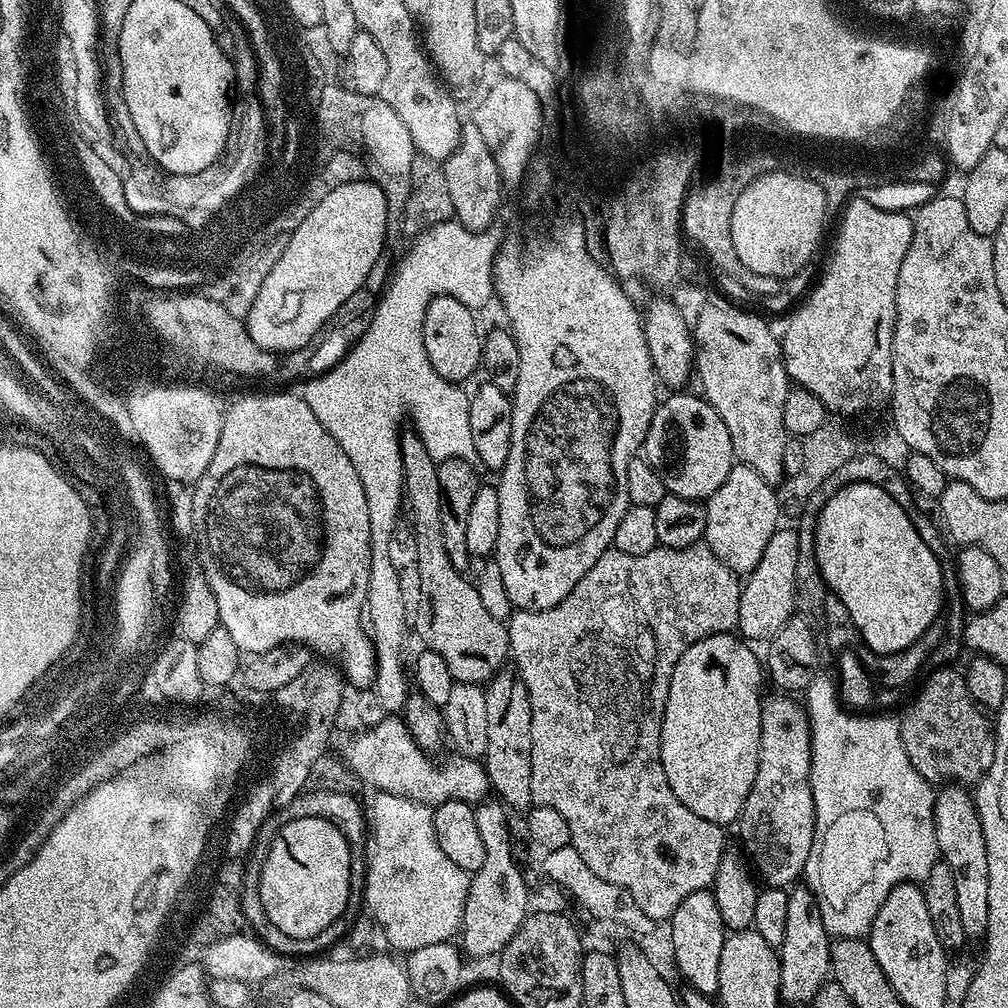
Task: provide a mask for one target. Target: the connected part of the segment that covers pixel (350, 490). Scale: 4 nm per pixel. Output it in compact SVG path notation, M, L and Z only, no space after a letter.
M268 392L265 396L244 396L229 412L227 409L223 413L223 418L224 425L220 431L218 446L214 450L214 458L210 458L210 466L206 466L206 470L201 474L199 480L195 481L192 488L194 494L194 540L200 543L200 548L198 547L200 565L210 582L210 590L214 590L214 602L218 602L219 625L230 632L234 642L237 643L241 653L244 654L265 652L271 648L277 648L280 644L302 644L316 654L326 654L322 652L333 651L335 658L340 660L340 662L338 661L338 668L347 683L358 688L370 688L376 676L376 650L372 646L371 635L362 623L362 617L366 612L366 590L370 582L370 510L366 510L366 490L362 490L362 478L358 478L358 470L354 470L354 466L350 463L350 458L346 458L342 446L338 446L338 442L334 442L334 438L324 429L322 422L318 422L318 418L314 418L314 410L310 410L310 406L306 406L303 395L291 396L288 392Z

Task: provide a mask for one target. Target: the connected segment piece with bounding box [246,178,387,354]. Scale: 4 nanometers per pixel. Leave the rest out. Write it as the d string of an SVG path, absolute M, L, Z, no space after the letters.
M371 179L335 187L294 230L282 256L266 275L246 317L248 336L262 350L273 354L289 354L306 346L334 310L338 310L350 294L365 287L366 274L374 271L380 255L386 252L386 228L386 196Z

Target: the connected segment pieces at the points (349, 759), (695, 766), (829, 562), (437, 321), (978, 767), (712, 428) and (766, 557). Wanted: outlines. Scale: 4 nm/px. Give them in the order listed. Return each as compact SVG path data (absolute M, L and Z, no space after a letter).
M384 719L355 738L357 740L346 755L346 764L357 781L365 780L376 792L389 792L429 806L451 800L464 800L475 805L489 795L488 775L479 759L452 754L445 764L436 768L432 761L435 759L416 745L403 719Z
M723 632L717 636L702 638L698 642L694 642L694 646L690 646L686 650L686 654L682 654L682 658L678 658L678 666L674 666L674 674L670 678L670 690L666 698L666 710L660 735L660 761L666 770L670 790L674 790L674 794L678 794L678 798L682 802L682 806L686 806L686 810L698 814L698 818L706 818L706 822L714 822L721 826L735 825L739 821L742 806L746 806L746 798L750 794L750 786L754 786L754 774L758 774L758 750L762 734L762 706L764 705L762 697L765 695L766 672L762 667L761 657L759 660L747 647L751 648L739 635Z
M858 482L857 484L846 484L837 489L829 498L825 505L822 506L820 516L817 518L816 524L816 560L821 578L824 580L827 591L840 599L842 607L848 611L848 616L852 619L854 627L860 631L860 636L864 639L863 647L870 652L877 652L880 656L889 656L895 652L906 650L918 638L922 638L924 632L929 631L933 627L932 624L936 620L936 615L941 615L944 607L944 573L945 565L940 565L937 549L927 545L919 536L918 530L915 528L915 522L910 515L909 509L899 504L896 498L891 497L885 490L880 489L878 485L867 484L866 482Z
M439 296L426 306L426 318L422 322L422 338L430 366L442 378L453 382L465 382L482 364L482 328L476 325L477 313L462 306L458 298Z
M936 666L926 676L924 685L915 689L916 697L907 701L908 709L898 716L906 758L933 786L975 785L994 762L994 732L989 717L974 702L959 667Z
M668 394L656 405L656 413L642 445L642 455L662 478L665 493L687 500L707 501L726 482L734 457L730 430L703 395Z
M795 527L777 528L774 534L770 534L770 542L766 542L766 550L762 550L762 558L758 558L758 566L747 573L740 590L736 623L739 635L745 641L772 640L795 613L794 573L797 570L798 542L799 534Z

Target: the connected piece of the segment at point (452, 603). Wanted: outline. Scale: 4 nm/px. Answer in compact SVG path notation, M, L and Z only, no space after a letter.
M408 430L400 437L400 453L402 454L402 470L404 471L404 495L406 508L412 511L412 526L410 532L414 536L417 560L414 567L416 580L420 583L420 604L418 602L418 619L416 634L419 643L427 651L438 654L446 661L453 681L458 684L487 685L505 667L510 656L508 646L508 625L505 621L492 617L486 611L482 598L478 598L478 590L471 579L464 577L465 573L450 562L446 554L446 545L442 535L442 500L438 490L437 461L426 450L422 438L415 431Z

